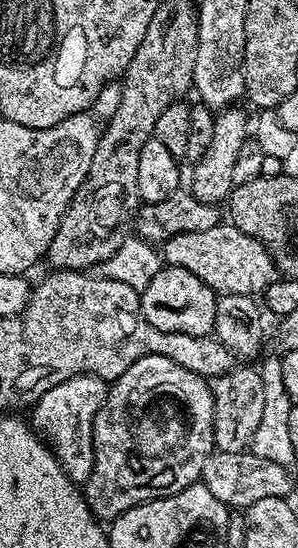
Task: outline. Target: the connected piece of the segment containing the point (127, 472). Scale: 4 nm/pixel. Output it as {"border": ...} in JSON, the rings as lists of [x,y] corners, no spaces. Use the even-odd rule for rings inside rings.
{"border":[[[163,355],[140,357],[109,384],[102,408],[92,425],[94,464],[84,484],[86,504],[100,521],[112,521],[128,509],[150,499],[163,499],[191,487],[202,478],[204,461],[216,450],[214,446],[214,395],[203,376],[176,365]]]}

